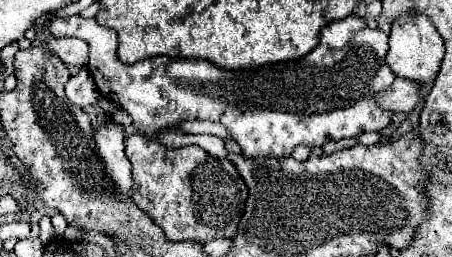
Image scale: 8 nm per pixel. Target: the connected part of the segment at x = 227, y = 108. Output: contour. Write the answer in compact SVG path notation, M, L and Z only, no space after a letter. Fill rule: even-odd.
M348 16L344 20L332 22L320 30L318 46L308 52L304 58L290 62L276 62L254 68L240 68L228 74L226 68L218 68L202 58L171 58L156 56L136 62L124 64L116 56L118 36L112 28L100 26L94 18L52 18L50 32L56 38L74 36L90 46L90 74L100 90L100 94L112 102L118 102L134 120L134 128L140 134L154 136L158 130L178 126L186 120L210 120L220 122L228 134L240 144L242 154L248 158L284 158L290 156L298 144L308 148L320 148L328 140L340 140L348 136L358 136L360 132L380 132L388 126L392 114L380 110L372 102L372 94L388 88L394 82L392 70L386 64L388 52L388 36L382 30L372 30L360 16Z

